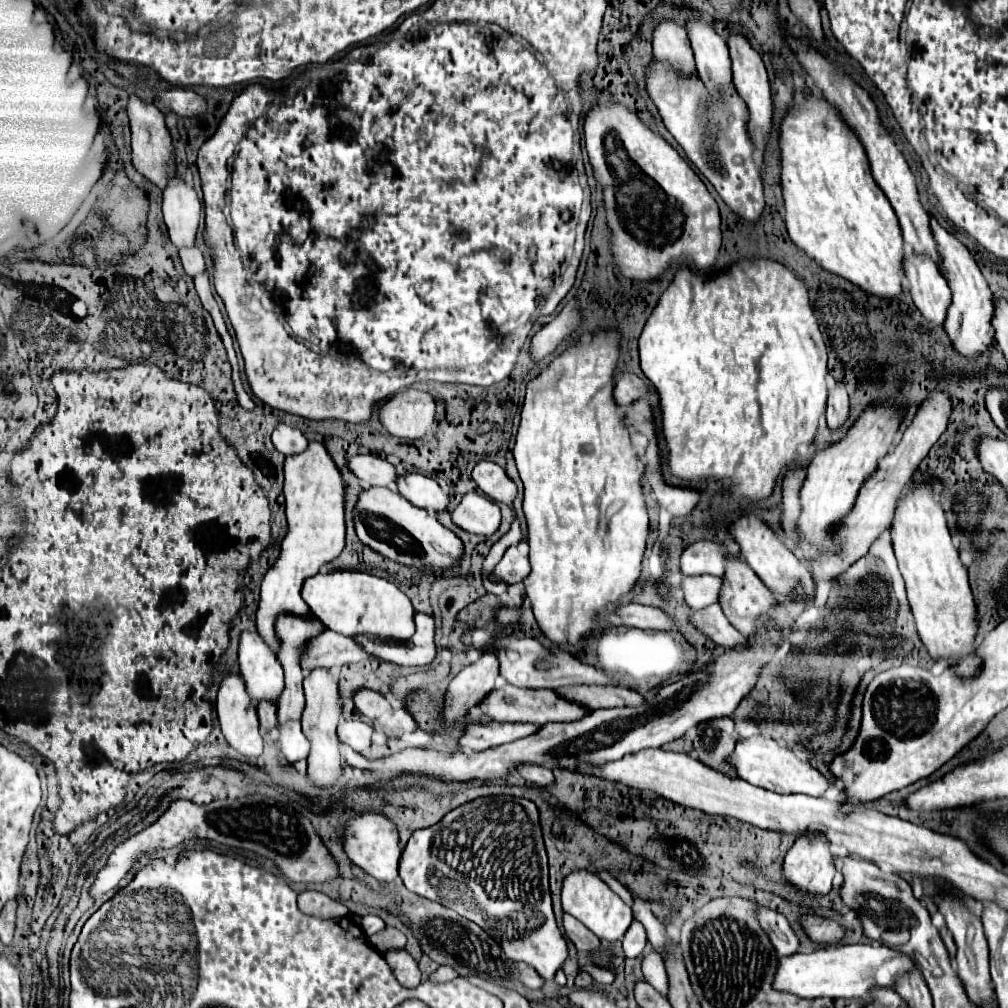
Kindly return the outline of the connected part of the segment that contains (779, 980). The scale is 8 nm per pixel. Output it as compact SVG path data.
M881 943L869 945L841 945L837 949L815 949L811 953L793 953L777 959L777 971L773 989L779 993L791 993L801 999L815 997L867 997L871 985L893 985L899 973L913 969L915 963L905 953L885 947Z

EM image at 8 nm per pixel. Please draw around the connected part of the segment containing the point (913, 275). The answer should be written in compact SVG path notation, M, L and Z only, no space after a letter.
M915 251L907 253L909 257L903 259L903 271L909 283L913 303L931 325L943 325L951 299L947 281L939 273L931 257L919 255Z

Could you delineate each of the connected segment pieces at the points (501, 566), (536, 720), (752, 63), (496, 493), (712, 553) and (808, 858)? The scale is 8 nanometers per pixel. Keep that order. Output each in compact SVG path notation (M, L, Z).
M513 545L505 551L503 559L493 567L491 581L493 583L519 583L529 575L529 561L519 553L519 549Z
M505 685L503 689L493 689L485 699L477 705L485 717L491 717L495 721L519 721L519 723L533 723L533 725L545 725L549 721L575 721L583 715L587 715L585 709L579 705L573 705L559 695L555 695L551 689L519 689L513 685Z
M739 33L729 35L727 47L729 47L729 55L731 55L733 83L749 107L749 133L753 133L755 127L759 127L763 131L763 137L767 139L769 131L771 131L771 91L769 91L769 77L767 77L767 69L763 65L763 59L753 49L753 45Z
M481 461L473 469L473 481L479 489L495 501L501 501L513 509L513 501L517 497L515 483L507 477L505 469L491 461Z
M697 541L683 549L681 553L681 573L683 575L723 575L725 559L729 551L713 541Z
M823 833L797 837L783 863L783 879L803 893L829 893L835 873L835 855Z

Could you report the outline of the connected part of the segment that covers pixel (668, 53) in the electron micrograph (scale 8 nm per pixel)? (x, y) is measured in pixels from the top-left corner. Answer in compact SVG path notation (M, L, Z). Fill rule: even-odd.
M659 19L653 27L653 55L657 59L669 61L669 65L679 71L685 79L695 73L695 61L691 53L691 45L687 41L687 31L683 25L673 19Z

